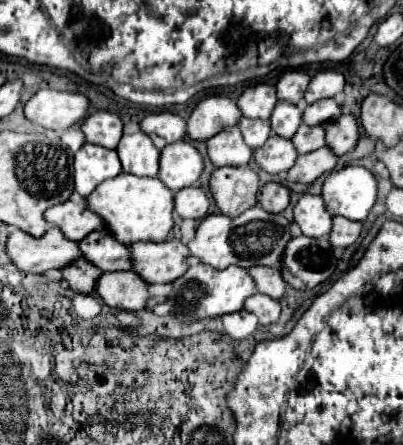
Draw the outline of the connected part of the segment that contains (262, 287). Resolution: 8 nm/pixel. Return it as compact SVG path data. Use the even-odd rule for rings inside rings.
M253 266L253 268L249 268L249 276L255 280L257 292L267 294L275 300L279 300L285 294L287 284L281 278L279 266Z

